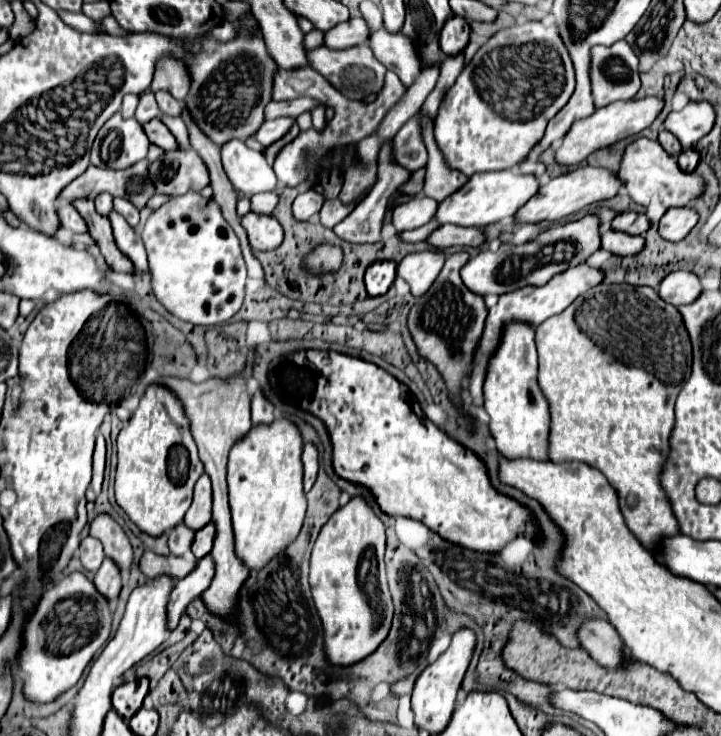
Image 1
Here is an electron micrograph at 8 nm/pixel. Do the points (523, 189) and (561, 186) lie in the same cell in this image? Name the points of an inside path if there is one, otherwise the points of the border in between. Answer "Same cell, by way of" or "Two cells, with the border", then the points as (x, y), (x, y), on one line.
Two cells, with the border (515, 217), (517, 215), (517, 212), (524, 205), (526, 205), (526, 203), (532, 197), (534, 197), (536, 193), (538, 193), (543, 182)

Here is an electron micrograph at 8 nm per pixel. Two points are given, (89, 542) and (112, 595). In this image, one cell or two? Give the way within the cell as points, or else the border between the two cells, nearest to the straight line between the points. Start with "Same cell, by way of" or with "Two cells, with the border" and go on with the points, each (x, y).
Two cells, with the border (91, 575), (95, 574), (95, 572), (98, 571), (98, 569), (100, 569), (105, 558)

